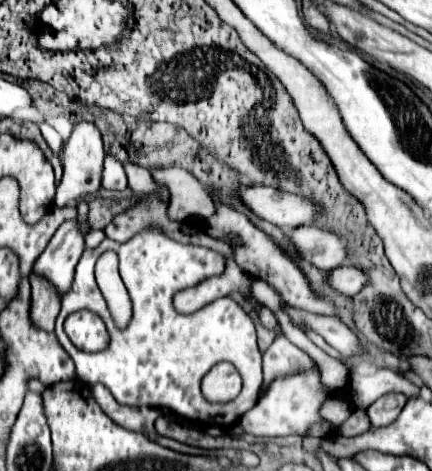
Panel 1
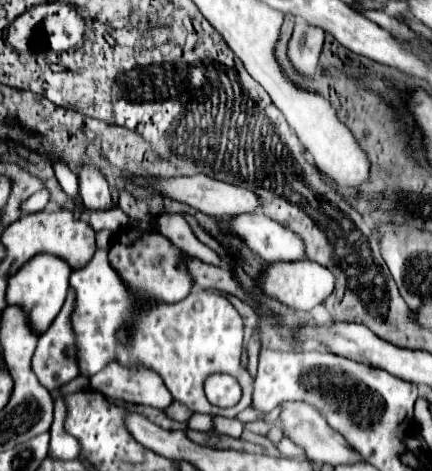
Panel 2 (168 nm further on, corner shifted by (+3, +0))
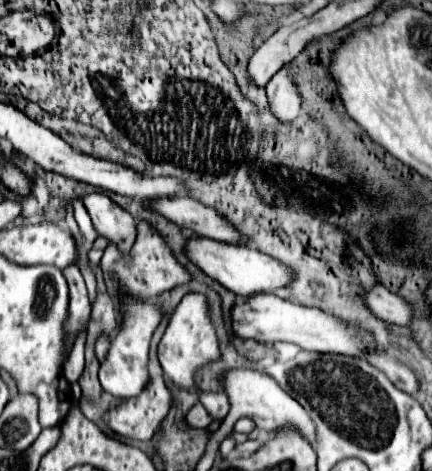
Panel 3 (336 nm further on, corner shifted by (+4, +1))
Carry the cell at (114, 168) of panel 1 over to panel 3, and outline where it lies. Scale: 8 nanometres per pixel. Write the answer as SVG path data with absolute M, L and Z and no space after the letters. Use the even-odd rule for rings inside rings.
M138 222L138 240L132 246L128 256L122 256L116 248L106 248L104 256L100 260L100 268L104 274L104 282L106 282L106 274L116 274L118 282L122 282L122 288L128 294L134 294L136 300L150 300L156 298L158 294L172 290L176 286L188 284L190 282L190 274L186 272L184 266L180 266L176 262L176 258L172 256L170 248L164 244L164 240L160 238L160 234L148 224L148 222Z

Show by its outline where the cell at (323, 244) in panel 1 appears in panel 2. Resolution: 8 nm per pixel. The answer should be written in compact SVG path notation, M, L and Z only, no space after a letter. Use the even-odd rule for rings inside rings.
M239 215L223 221L223 227L229 227L237 233L247 247L265 261L301 261L305 259L303 239L289 231L289 227L279 225L279 221L269 219L267 215Z

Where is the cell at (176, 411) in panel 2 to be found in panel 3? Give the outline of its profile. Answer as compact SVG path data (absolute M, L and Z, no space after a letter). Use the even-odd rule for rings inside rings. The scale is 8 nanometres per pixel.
M152 356L152 360L150 360L150 386L146 386L146 390L142 390L142 394L138 394L138 398L124 400L120 406L116 406L114 410L110 410L106 414L106 422L108 422L108 426L116 434L122 434L126 438L136 438L136 440L148 442L150 438L153 438L156 430L158 430L160 422L164 420L164 416L168 414L170 406L172 406L170 390L164 384L162 368L158 366L158 360Z

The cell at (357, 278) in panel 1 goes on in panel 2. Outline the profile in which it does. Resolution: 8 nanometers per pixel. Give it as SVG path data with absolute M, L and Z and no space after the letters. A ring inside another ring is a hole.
M303 259L303 261L295 261L295 263L269 263L265 275L263 275L263 283L261 283L263 291L271 297L275 297L277 301L293 307L295 311L311 311L315 305L321 305L335 289L335 275L331 271L327 271L327 267Z

